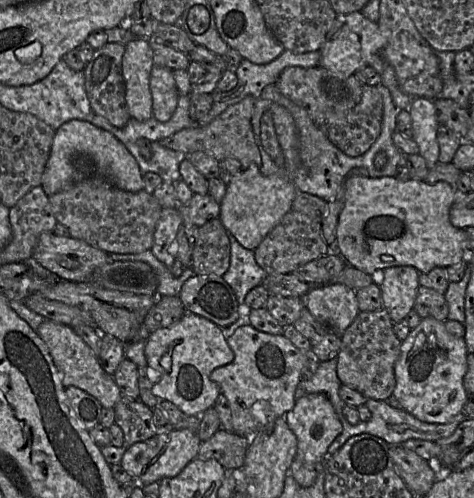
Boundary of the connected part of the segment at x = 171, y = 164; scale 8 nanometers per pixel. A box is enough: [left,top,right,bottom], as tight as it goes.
[133,142,187,183]

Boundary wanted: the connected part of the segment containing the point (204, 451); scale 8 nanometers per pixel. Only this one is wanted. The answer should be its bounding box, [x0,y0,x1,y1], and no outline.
[198,428,249,470]

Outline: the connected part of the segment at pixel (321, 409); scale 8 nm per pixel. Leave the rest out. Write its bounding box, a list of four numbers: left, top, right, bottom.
[285,394,342,465]

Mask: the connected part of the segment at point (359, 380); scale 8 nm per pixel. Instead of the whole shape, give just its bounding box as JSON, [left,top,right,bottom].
[337,309,401,400]

